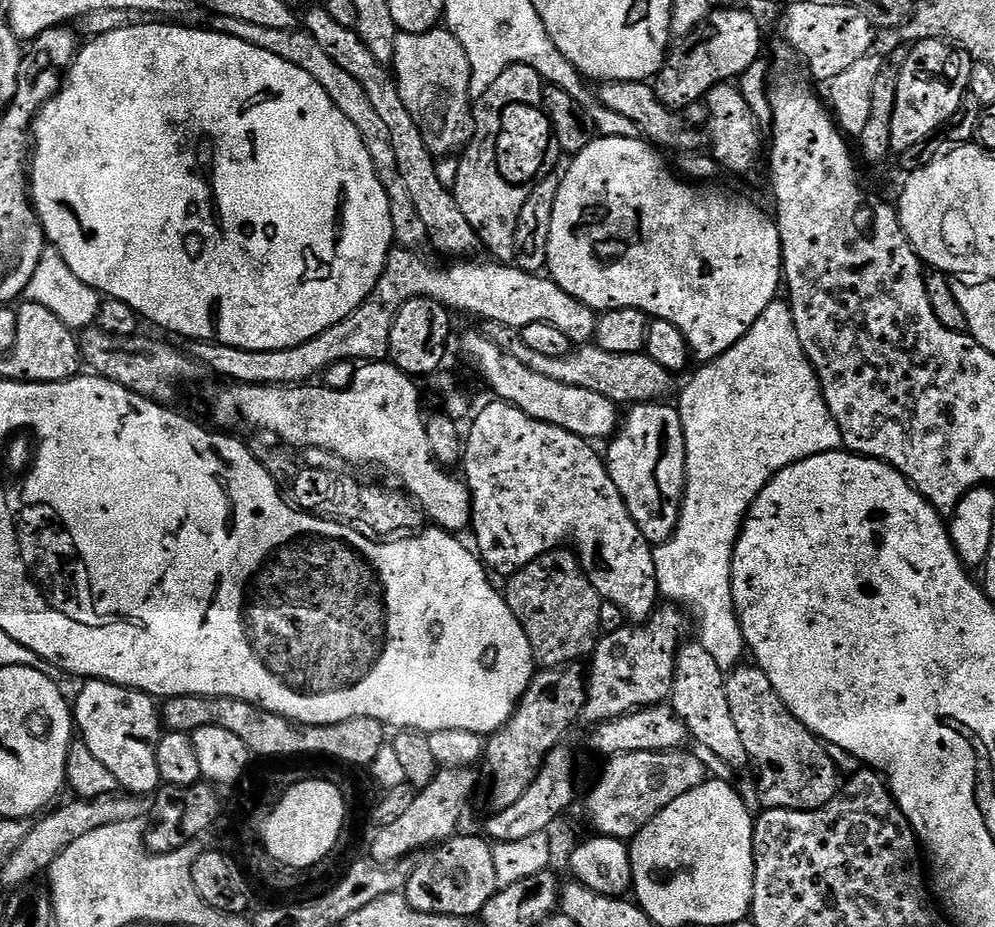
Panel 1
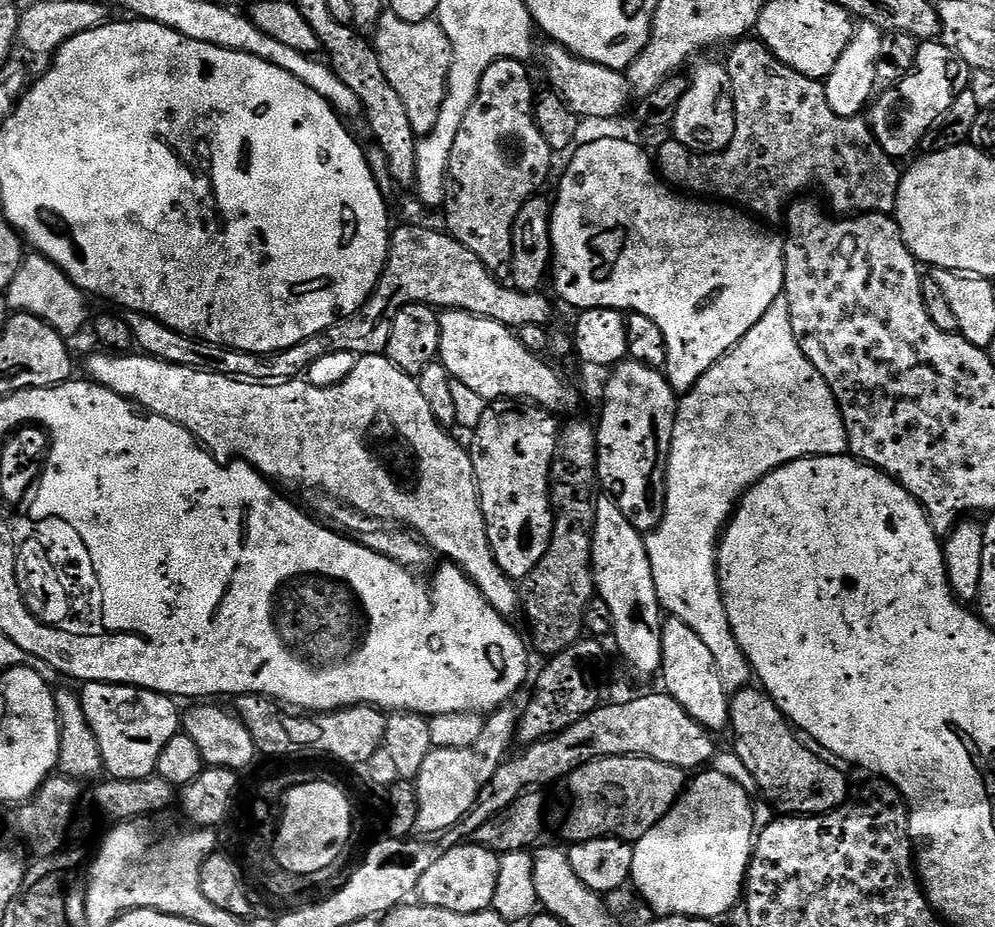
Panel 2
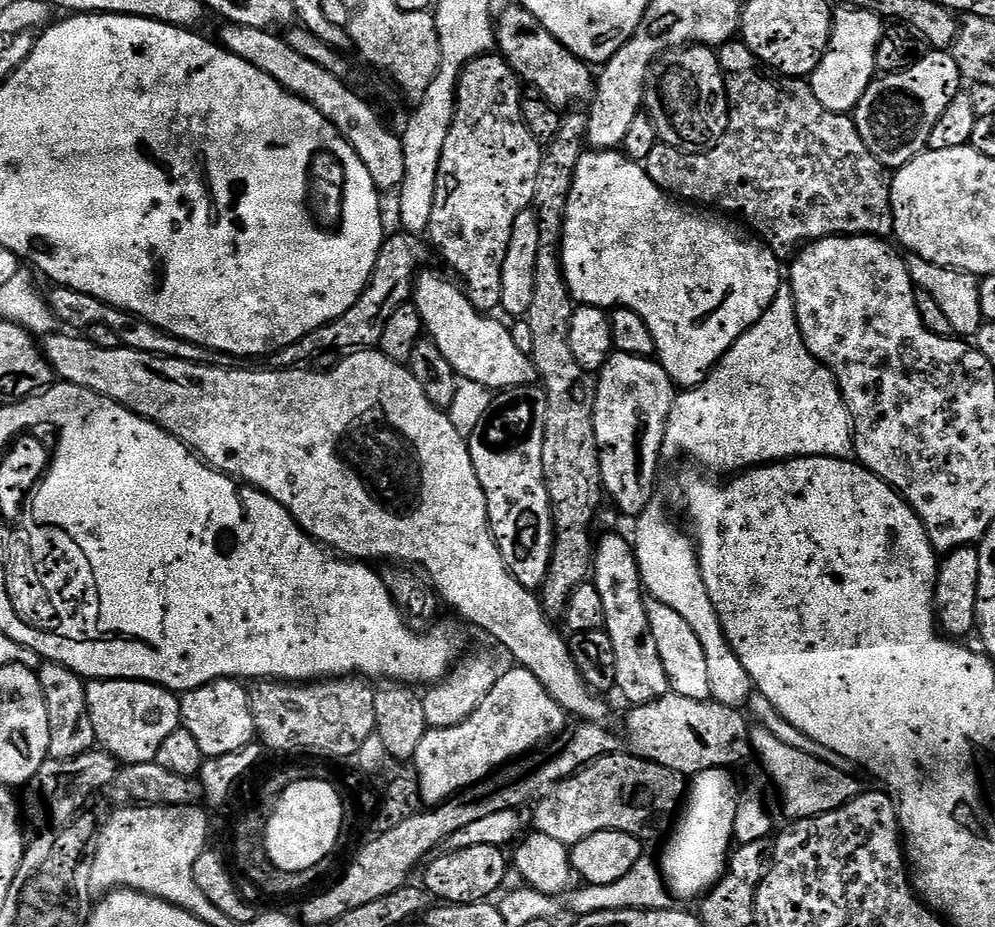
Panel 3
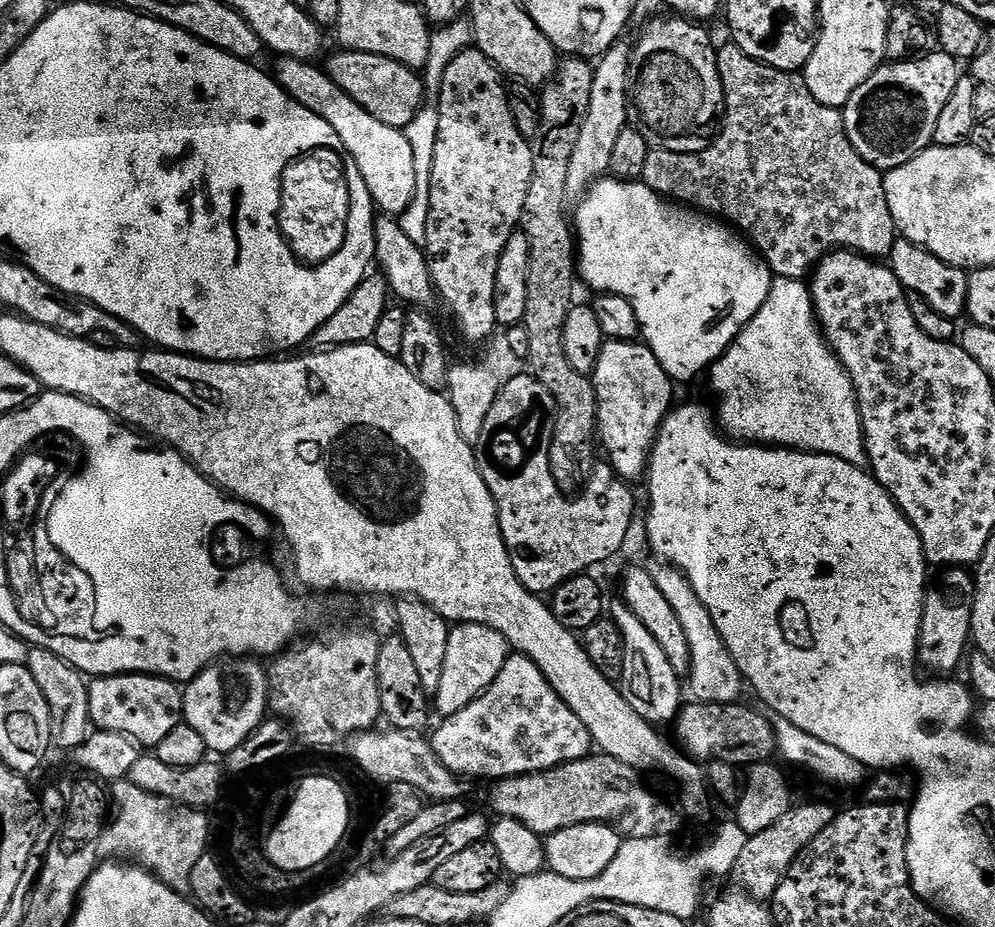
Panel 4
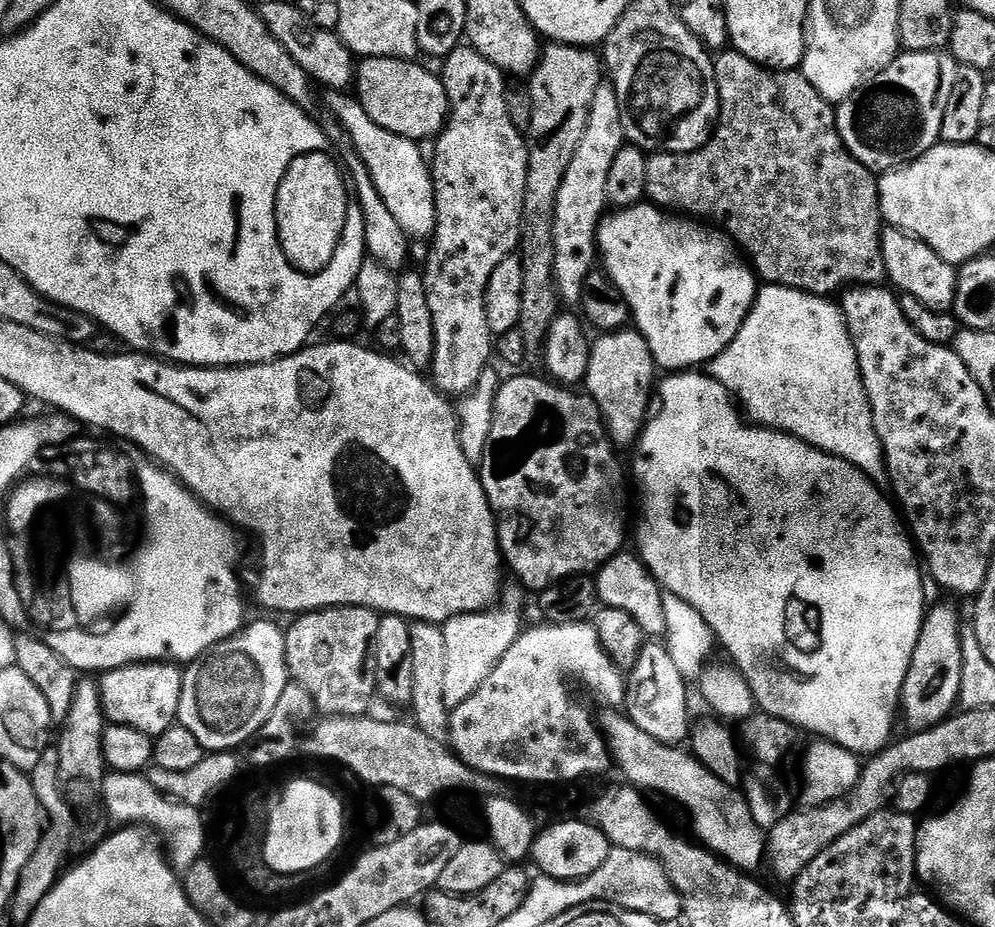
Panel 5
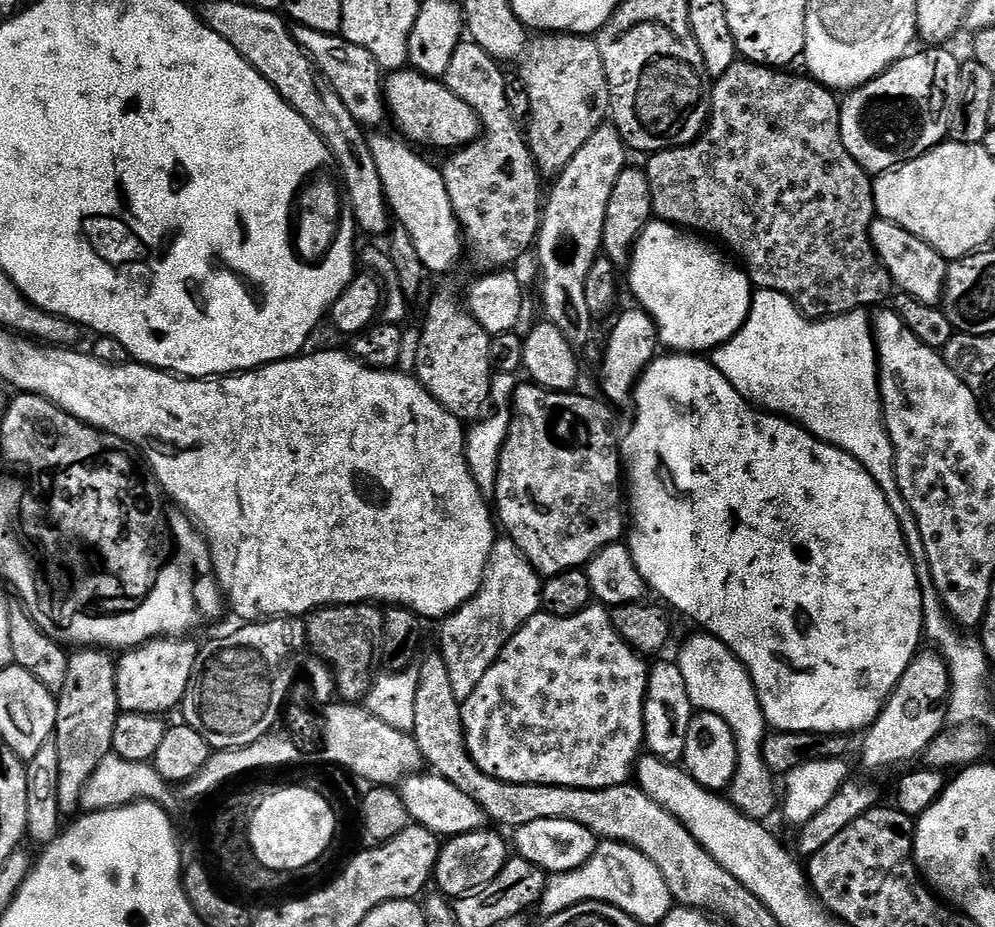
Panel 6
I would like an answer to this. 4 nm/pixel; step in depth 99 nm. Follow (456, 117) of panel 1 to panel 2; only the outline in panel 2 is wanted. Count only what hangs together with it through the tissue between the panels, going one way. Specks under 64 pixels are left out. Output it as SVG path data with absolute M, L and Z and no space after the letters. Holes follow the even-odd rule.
M391 10L380 15L374 26L375 32L371 41L378 54L378 66L382 66L382 74L386 74L398 98L402 98L402 106L406 106L406 114L410 114L413 132L417 137L426 137L434 128L443 99L447 96L452 58L450 40L435 19L402 22L402 18Z

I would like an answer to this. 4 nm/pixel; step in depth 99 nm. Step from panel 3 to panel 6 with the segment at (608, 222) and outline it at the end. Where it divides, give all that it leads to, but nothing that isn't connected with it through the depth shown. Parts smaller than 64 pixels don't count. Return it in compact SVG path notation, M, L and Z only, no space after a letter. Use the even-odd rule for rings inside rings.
M653 218L641 230L626 265L628 284L636 295L635 303L643 308L644 313L656 324L659 343L663 347L665 344L668 347L665 349L676 354L704 354L719 348L746 322L752 305L754 285L749 280L747 272L735 263L732 265L719 252L721 249L715 243L712 245L707 242L712 243L703 235Z

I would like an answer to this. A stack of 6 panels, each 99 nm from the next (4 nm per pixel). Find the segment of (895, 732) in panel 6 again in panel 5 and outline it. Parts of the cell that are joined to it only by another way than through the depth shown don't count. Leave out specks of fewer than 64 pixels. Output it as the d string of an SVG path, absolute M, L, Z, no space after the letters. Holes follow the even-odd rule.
M940 602L927 609L924 624L920 627L920 632L916 636L914 654L910 658L910 670L906 670L904 675L904 685L900 691L899 711L908 719L909 729L923 730L932 728L939 724L941 720L948 719L953 715L957 707L959 694L959 683L962 680L963 650L960 646L960 634L962 624L960 616L952 608L947 608L946 603Z

